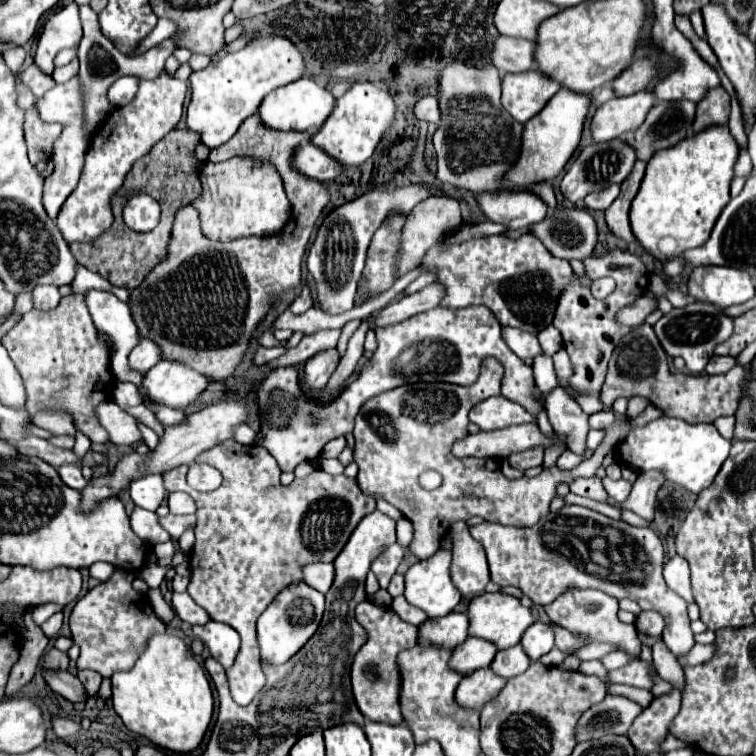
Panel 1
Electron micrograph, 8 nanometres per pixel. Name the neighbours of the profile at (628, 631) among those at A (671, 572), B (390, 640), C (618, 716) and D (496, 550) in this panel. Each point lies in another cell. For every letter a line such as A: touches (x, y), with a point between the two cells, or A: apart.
A: apart
B: apart
C: apart
D: touches (583, 589)

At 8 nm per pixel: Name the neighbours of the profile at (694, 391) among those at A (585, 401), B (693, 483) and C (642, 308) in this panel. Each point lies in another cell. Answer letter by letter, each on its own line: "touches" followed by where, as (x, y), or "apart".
A: touches (600, 400)
B: touches (687, 420)
C: touches (637, 325)

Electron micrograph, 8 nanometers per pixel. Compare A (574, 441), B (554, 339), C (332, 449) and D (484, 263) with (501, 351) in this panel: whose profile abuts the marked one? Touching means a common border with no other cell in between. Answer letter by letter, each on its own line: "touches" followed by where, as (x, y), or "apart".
A: touches (544, 404)
B: apart
C: touches (329, 440)
D: touches (472, 306)

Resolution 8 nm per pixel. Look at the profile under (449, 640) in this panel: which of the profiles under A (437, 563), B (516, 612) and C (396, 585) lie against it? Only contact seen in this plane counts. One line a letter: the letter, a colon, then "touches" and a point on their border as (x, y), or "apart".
A: touches (441, 616)
B: touches (469, 623)
C: apart

